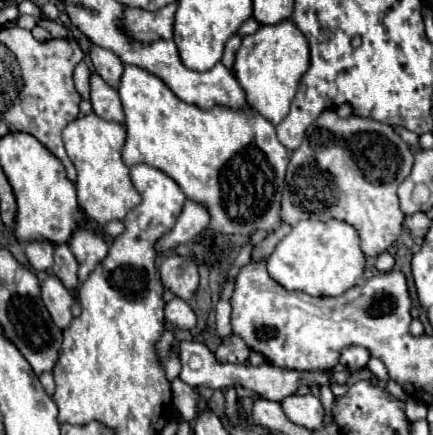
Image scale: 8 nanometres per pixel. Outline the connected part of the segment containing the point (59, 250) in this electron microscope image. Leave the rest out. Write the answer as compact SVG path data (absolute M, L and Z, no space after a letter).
M67 244L55 246L55 264L53 274L67 286L77 288L77 260Z

